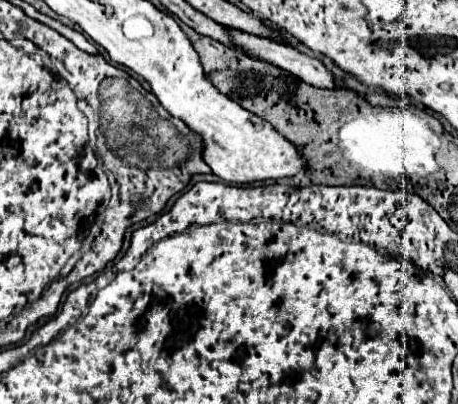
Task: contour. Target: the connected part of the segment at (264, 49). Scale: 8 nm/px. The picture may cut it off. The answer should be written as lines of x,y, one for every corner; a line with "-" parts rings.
224,27
232,41
234,41
234,47
242,47
250,53
254,53
256,57
260,57
260,61
268,61
268,63
274,63
278,65
280,69
286,69
290,71
292,75
300,77
302,81
310,83
310,85
316,85
316,87
334,87
334,79
330,75
330,71
314,57
308,57
308,55
302,55
298,53
296,49
288,47
288,45
282,45
282,43
276,43
276,41
270,41
266,37
256,37
252,33
242,33
240,29
232,29
232,27

